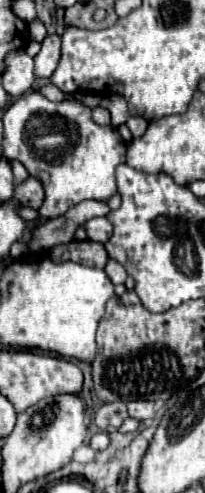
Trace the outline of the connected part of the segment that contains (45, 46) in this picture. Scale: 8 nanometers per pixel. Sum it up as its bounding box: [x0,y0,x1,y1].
[34,35,62,77]

